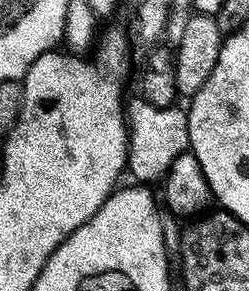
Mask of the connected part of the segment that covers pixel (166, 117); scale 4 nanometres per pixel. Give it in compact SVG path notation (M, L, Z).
M134 99L128 102L127 105L127 124L129 127L129 160L127 162L127 173L134 182L137 183L153 183L149 181L157 181L160 182L162 178L165 177L169 168L173 163L175 163L175 159L178 159L179 156L183 155L189 149L189 114L186 112L184 108L177 109L178 106L176 104L169 105L166 109L163 107L151 107L151 103L147 103L146 101L140 99Z

